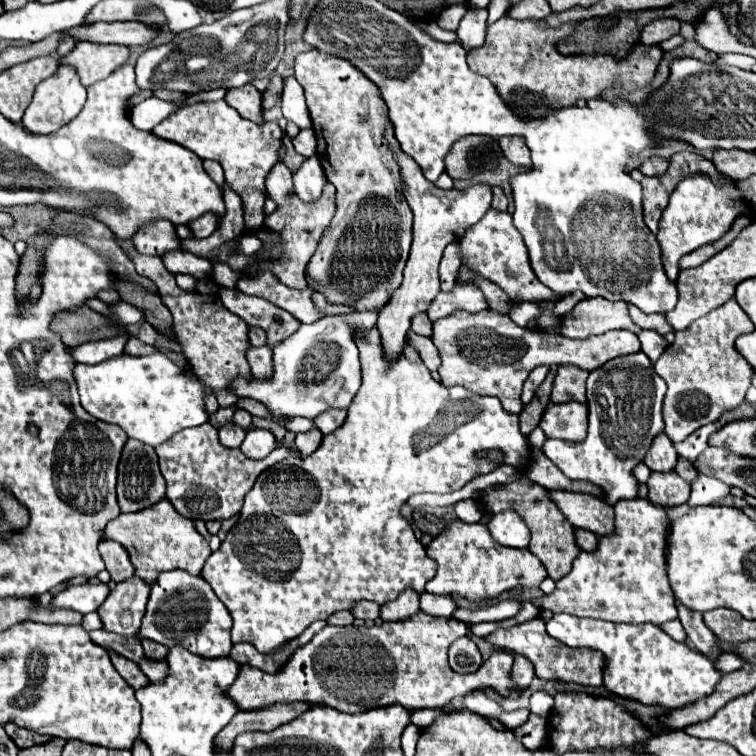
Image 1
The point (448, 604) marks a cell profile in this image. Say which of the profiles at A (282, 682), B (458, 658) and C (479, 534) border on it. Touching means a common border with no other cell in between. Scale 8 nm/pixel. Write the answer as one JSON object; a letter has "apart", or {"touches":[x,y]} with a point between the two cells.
{"A":{"touches":[434,615]},"B":"apart","C":{"touches":[437,593]}}

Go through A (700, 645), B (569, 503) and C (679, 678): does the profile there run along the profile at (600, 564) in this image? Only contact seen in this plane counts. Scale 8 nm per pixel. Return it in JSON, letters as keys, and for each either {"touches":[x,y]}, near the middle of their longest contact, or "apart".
{"A":{"touches":[676,608]},"B":{"touches":[614,524]},"C":{"touches":[604,619]}}

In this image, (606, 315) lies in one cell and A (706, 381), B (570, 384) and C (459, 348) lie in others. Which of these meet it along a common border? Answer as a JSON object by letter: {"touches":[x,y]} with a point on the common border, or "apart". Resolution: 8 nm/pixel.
{"A":"apart","B":"apart","C":{"touches":[597,334]}}

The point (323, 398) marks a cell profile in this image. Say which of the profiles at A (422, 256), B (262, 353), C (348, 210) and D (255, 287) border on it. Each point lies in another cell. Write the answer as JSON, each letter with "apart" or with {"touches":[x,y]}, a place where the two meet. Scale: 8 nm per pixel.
{"A":{"touches":[377,317]},"B":{"touches":[271,368]},"C":{"touches":[366,309]},"D":{"touches":[313,322]}}

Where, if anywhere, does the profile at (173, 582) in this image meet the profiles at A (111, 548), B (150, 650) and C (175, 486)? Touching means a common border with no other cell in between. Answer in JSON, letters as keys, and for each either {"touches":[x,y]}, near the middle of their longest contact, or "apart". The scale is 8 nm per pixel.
{"A":"apart","B":{"touches":[155,642]},"C":"apart"}

